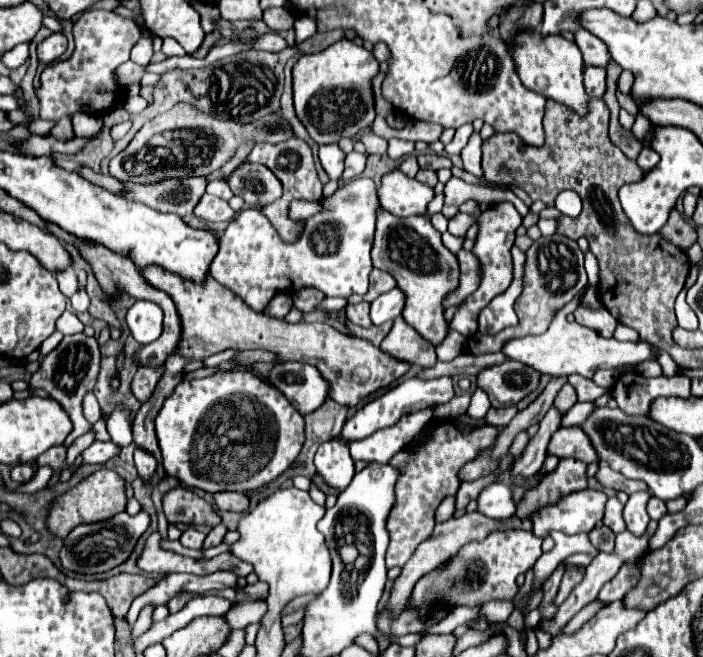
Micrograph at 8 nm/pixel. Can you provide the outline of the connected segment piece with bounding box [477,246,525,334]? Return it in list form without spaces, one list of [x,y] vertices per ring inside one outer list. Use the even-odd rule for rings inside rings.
[[[513,246],[511,248],[513,260],[513,281],[505,292],[495,296],[479,314],[479,334],[497,334],[507,326],[517,326],[519,319],[514,310],[515,300],[520,296],[523,283],[522,277],[524,274],[523,262],[525,262],[525,254]]]

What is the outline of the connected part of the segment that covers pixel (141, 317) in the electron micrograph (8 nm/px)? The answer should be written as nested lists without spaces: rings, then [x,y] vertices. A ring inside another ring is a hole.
[[[137,300],[127,310],[127,326],[139,344],[149,344],[161,336],[163,310],[153,302]]]

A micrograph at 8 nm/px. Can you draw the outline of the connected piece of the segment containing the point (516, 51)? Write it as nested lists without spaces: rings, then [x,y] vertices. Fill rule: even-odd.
[[[523,32],[515,40],[515,48],[511,50],[513,60],[517,64],[517,74],[533,92],[539,92],[541,96],[555,100],[559,104],[565,104],[567,108],[575,110],[579,116],[587,116],[591,96],[587,96],[583,86],[583,70],[585,62],[575,42],[565,40],[563,36],[539,36],[537,32]]]

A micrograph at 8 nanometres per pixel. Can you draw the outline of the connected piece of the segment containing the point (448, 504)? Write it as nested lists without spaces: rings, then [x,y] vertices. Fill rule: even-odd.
[[[449,496],[449,498],[445,498],[441,504],[439,504],[439,508],[437,508],[437,514],[435,514],[435,522],[439,524],[439,522],[443,522],[443,520],[449,520],[451,516],[453,516],[453,496]]]

